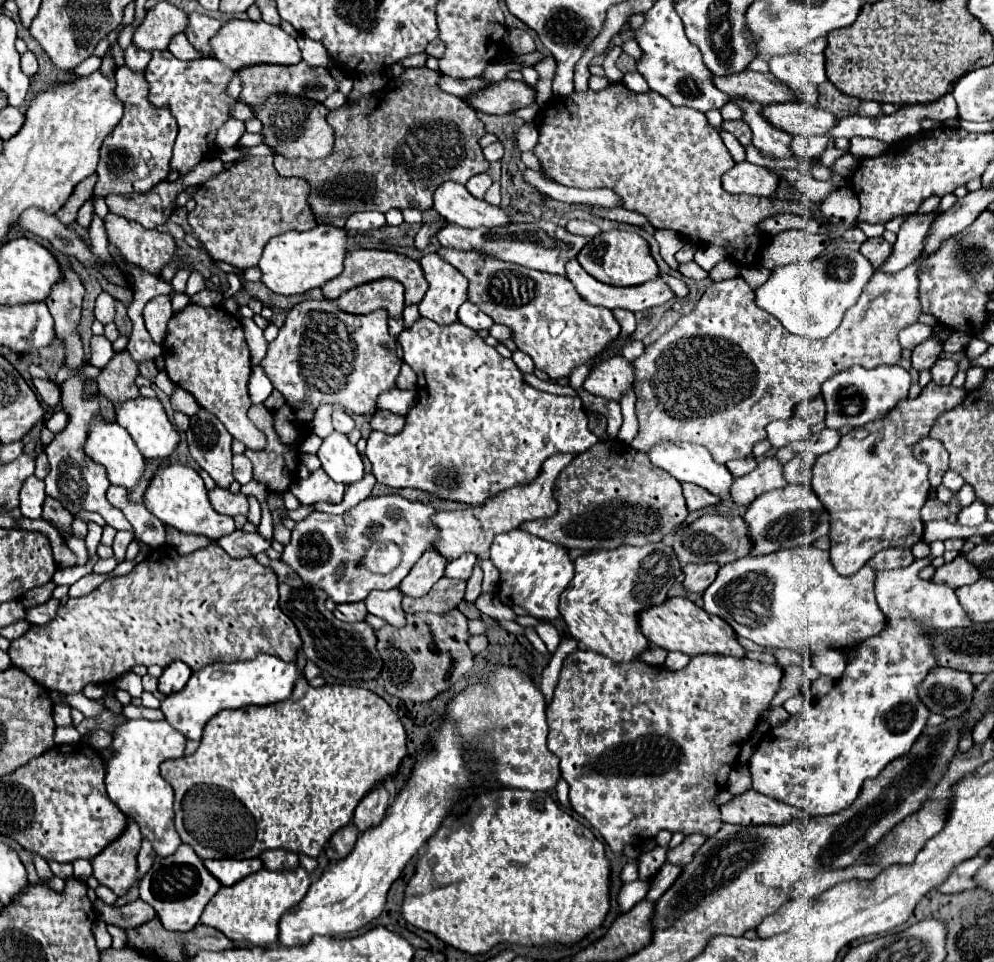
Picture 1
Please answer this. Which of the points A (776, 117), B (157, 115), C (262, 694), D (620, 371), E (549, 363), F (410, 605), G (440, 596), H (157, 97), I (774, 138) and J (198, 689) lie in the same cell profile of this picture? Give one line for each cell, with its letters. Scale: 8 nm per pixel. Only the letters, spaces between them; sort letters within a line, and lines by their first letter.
A
B
C J
D
E
F G
H
I

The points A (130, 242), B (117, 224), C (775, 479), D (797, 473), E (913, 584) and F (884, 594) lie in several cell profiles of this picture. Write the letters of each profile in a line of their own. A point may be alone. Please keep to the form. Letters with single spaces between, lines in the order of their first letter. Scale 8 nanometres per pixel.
A B
C
D
E F

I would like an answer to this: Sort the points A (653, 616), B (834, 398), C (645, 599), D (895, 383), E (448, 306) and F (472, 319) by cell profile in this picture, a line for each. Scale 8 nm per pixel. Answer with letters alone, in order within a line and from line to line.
A
B D
C
E
F

